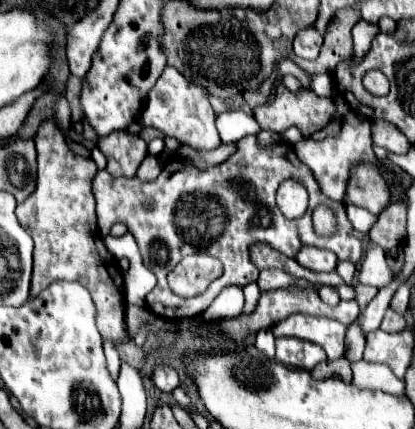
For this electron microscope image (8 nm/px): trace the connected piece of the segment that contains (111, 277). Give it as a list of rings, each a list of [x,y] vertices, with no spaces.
[[[53,121],[41,123],[35,137],[35,147],[39,163],[37,189],[25,203],[17,205],[17,219],[35,241],[29,299],[37,297],[47,285],[51,285],[51,281],[79,281],[93,297],[101,337],[121,343],[127,339],[123,273],[117,259],[111,257],[103,245],[103,237],[97,229],[95,197],[91,193],[91,179],[97,173],[97,165],[93,159],[75,155]]]

